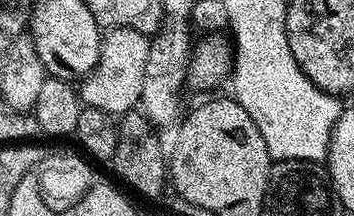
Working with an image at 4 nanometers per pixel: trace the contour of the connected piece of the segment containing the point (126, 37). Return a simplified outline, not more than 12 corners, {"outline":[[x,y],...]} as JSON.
{"outline":[[127,26],[102,35],[80,97],[121,116],[142,101],[150,38]]}

